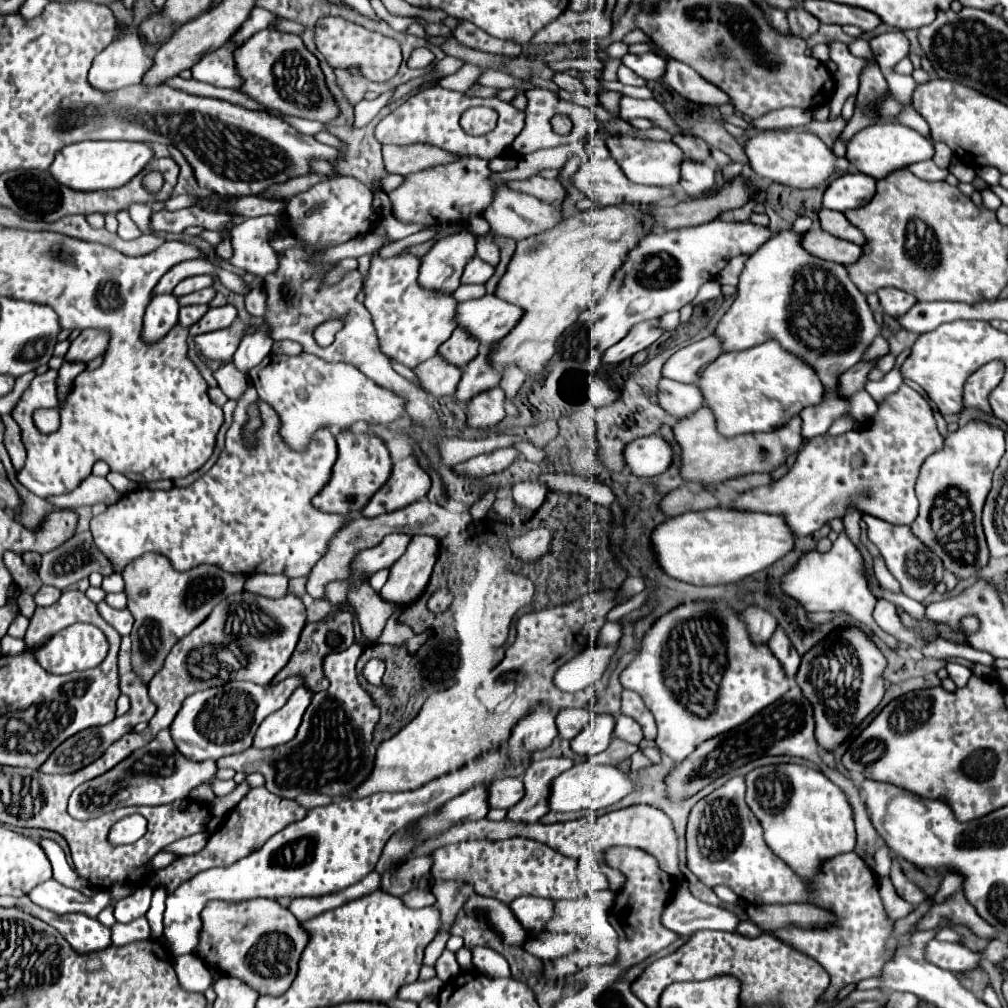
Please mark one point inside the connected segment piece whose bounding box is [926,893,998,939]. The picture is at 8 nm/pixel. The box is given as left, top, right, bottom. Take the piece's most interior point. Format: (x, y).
(958, 911)

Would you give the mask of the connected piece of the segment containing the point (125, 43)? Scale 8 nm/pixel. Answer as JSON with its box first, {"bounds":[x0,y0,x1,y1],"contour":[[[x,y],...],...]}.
{"bounds":[88,27,154,91],"contour":[[[124,27],[118,31],[122,35],[118,35],[104,51],[100,51],[96,57],[94,57],[94,63],[92,63],[92,69],[88,73],[88,81],[92,83],[92,87],[100,89],[100,91],[116,91],[116,89],[122,89],[122,87],[128,87],[128,85],[136,85],[144,79],[146,71],[152,69],[154,61],[152,57],[146,55],[146,45],[142,39],[138,39],[136,31]]]}

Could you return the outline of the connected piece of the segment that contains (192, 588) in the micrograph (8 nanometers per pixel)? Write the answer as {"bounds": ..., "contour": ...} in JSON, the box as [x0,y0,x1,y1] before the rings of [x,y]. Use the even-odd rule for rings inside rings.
{"bounds":[122,553,248,677],"contour":[[[144,553],[124,567],[122,579],[126,583],[124,593],[128,597],[128,609],[136,621],[130,635],[132,665],[140,677],[152,677],[162,667],[170,647],[174,647],[176,641],[198,627],[214,609],[214,605],[226,599],[226,595],[242,591],[248,575],[228,573],[214,565],[198,565],[188,571],[176,571],[168,557],[158,553]]]}

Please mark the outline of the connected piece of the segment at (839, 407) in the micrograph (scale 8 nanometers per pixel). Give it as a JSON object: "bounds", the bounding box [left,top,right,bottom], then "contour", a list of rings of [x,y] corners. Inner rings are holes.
{"bounds":[800,395,848,439],"contour":[[[828,395],[818,403],[818,407],[806,407],[806,411],[800,413],[802,417],[802,437],[814,439],[818,435],[826,435],[834,419],[838,419],[842,413],[848,411],[848,401],[842,397]]]}

